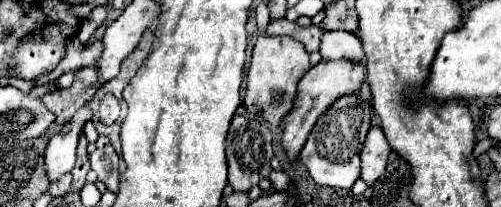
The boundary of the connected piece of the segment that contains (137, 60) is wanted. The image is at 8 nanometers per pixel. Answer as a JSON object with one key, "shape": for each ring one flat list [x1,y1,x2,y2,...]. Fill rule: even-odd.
{"shape":[[148,29,148,31,142,35,138,47,132,51,132,55,128,55,128,59,124,59,124,63,122,63,122,67,120,67,120,75,118,75,116,79,110,79,110,81,104,85,104,89,124,89,124,87,128,85,128,81,132,79,132,75,140,69,140,65,142,65,144,59,148,57,148,51,150,51,152,43,154,43,154,33]]}

